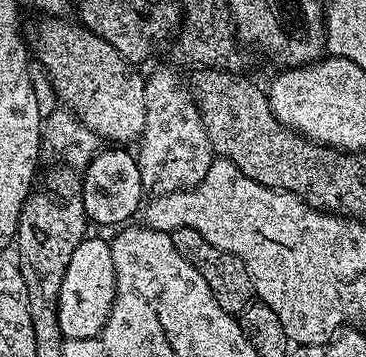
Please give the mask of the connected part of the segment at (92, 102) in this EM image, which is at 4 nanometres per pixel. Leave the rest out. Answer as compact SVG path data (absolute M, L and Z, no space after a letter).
M45 19L37 29L37 38L31 41L31 49L41 60L44 76L49 78L57 92L57 100L69 112L74 113L83 124L105 143L136 142L145 129L145 77L137 74L134 62L123 59L111 43L99 35L86 31L78 24L68 25L65 19Z

